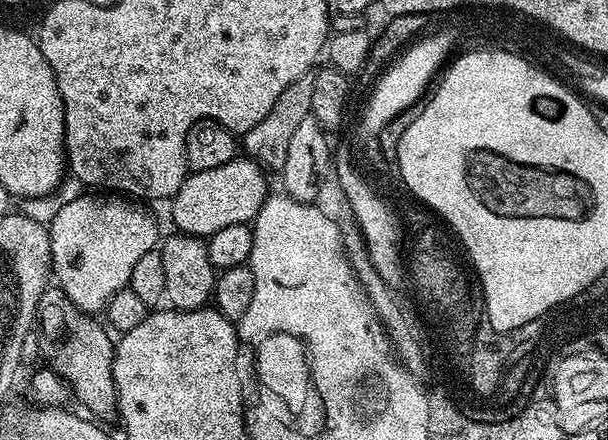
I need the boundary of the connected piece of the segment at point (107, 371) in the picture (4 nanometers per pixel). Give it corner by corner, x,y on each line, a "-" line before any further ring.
48,289
42,294
36,323
40,328
45,358
50,358
49,366
66,382
73,398
75,395
95,420
113,420
118,414
116,385
112,377
115,344
112,339
110,343
105,329
94,319
97,318
79,311
62,290

